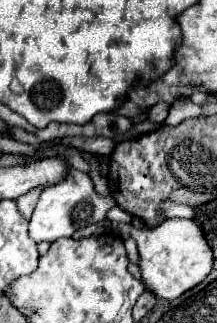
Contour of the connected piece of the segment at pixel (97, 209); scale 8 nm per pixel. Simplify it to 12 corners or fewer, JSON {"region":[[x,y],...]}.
{"region":[[72,169],[46,187],[30,239],[52,243],[104,221],[114,199]]}

